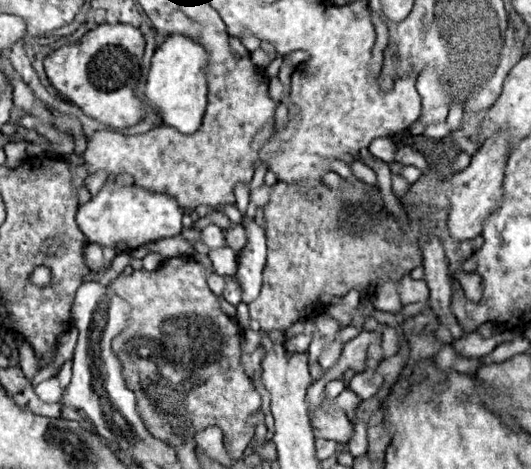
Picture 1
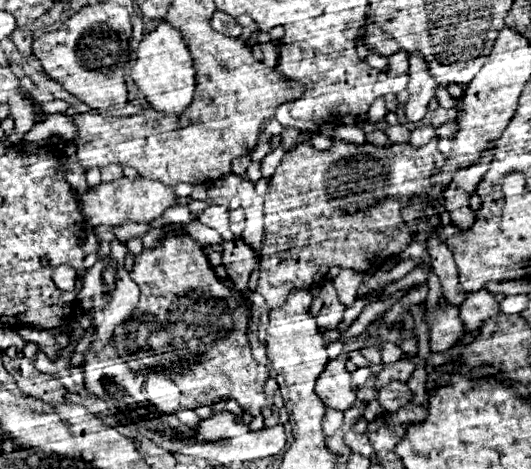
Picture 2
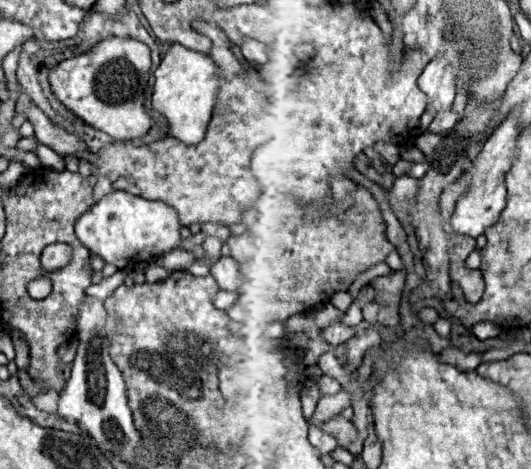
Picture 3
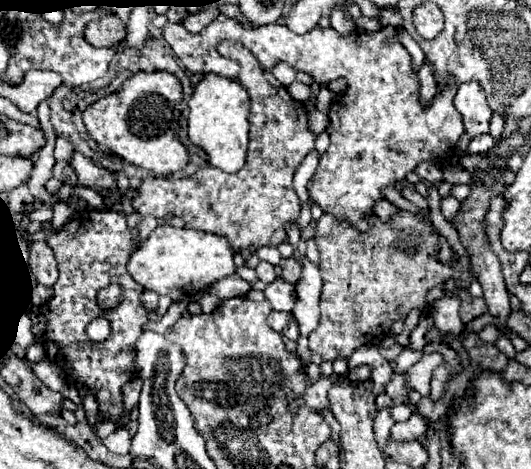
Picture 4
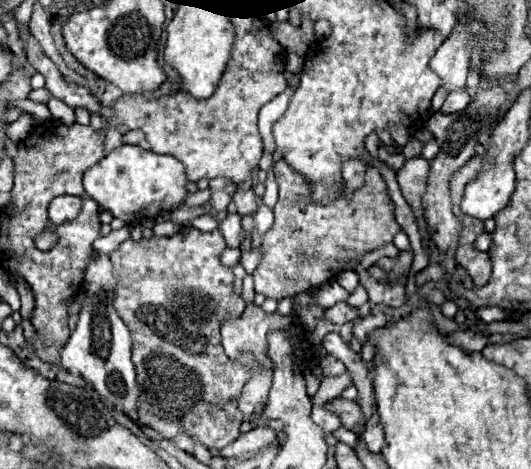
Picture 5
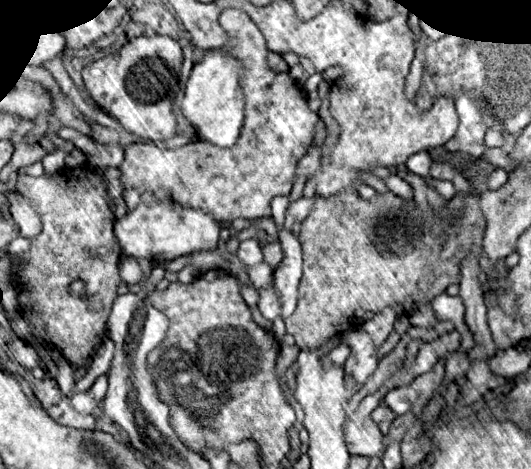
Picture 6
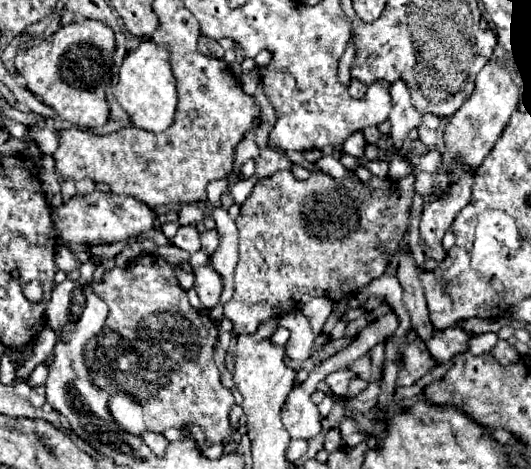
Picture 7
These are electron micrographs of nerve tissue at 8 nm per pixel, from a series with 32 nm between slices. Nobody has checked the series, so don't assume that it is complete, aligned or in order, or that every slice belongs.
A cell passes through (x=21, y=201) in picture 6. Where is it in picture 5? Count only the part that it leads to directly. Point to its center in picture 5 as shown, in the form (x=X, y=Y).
(x=3, y=175)

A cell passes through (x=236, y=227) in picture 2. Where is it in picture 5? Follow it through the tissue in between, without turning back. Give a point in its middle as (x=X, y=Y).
(x=246, y=201)

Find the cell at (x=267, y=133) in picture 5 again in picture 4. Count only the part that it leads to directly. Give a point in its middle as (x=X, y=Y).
(x=306, y=172)

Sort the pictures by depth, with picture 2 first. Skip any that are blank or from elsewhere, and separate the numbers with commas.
2, 7, 6, 1, 4, 3, 5

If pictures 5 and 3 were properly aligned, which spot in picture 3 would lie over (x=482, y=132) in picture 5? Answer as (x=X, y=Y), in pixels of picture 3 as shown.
(x=472, y=149)

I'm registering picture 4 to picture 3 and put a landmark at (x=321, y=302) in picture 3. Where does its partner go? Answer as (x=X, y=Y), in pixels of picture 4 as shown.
(x=382, y=332)

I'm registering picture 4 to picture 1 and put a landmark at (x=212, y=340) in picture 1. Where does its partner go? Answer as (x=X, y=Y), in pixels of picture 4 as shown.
(x=276, y=377)

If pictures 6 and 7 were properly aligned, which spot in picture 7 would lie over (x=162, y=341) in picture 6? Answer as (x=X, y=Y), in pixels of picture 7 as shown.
(x=101, y=327)

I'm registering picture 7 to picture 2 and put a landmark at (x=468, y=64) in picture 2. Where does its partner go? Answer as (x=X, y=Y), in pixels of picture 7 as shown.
(x=448, y=100)

